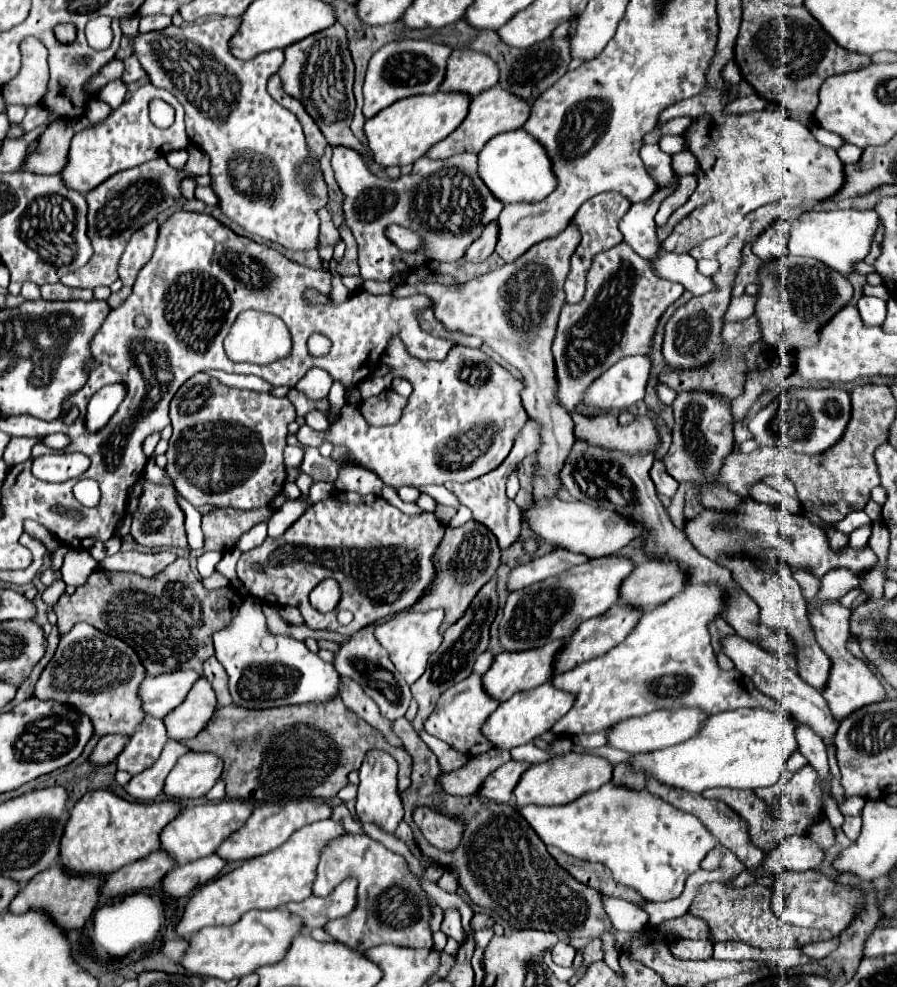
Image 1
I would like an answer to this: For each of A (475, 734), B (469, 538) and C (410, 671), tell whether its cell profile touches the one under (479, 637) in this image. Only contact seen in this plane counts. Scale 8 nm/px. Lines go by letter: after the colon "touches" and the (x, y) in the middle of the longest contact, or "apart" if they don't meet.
A: touches (441, 694)
B: touches (469, 604)
C: touches (428, 658)

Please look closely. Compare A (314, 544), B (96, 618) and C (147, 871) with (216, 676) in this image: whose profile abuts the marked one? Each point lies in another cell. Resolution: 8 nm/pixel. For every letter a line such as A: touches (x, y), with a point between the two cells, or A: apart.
A: apart
B: touches (204, 663)
C: apart

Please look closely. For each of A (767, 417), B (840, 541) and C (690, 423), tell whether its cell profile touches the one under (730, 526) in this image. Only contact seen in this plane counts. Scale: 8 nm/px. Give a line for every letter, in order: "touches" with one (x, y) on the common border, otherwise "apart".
A: apart
B: touches (829, 544)
C: touches (723, 512)

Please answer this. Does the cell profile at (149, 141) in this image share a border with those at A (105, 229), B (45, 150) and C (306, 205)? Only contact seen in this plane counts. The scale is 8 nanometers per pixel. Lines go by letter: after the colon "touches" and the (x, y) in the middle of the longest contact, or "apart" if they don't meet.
A: touches (123, 171)
B: touches (68, 153)
C: touches (180, 104)

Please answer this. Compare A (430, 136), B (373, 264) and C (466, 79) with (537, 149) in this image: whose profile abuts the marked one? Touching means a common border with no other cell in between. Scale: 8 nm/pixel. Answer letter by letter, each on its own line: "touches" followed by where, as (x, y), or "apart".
A: apart
B: touches (485, 184)
C: apart

